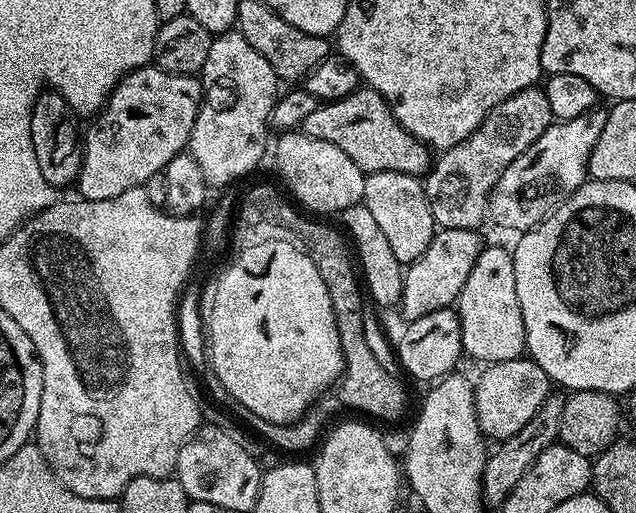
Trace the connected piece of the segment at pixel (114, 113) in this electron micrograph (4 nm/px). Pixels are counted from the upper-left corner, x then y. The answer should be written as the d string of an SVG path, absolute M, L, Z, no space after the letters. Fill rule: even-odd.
M155 66L133 68L119 80L103 108L89 123L93 124L83 133L84 157L75 183L75 187L80 188L79 195L85 200L114 198L123 192L133 191L137 186L143 186L154 174L163 172L175 156L187 149L202 103L202 84L200 88L199 83L201 81L196 76L174 76Z

